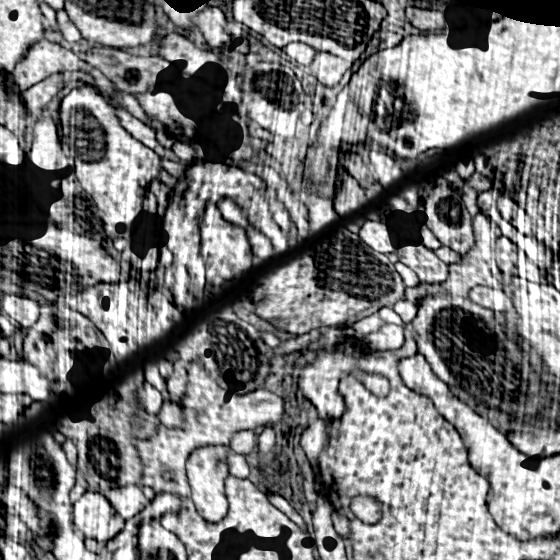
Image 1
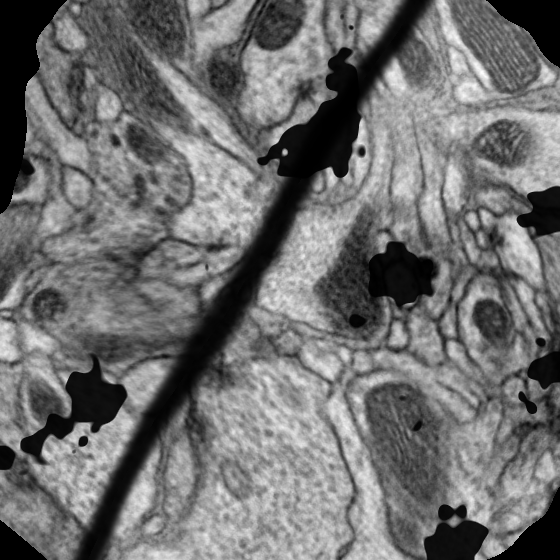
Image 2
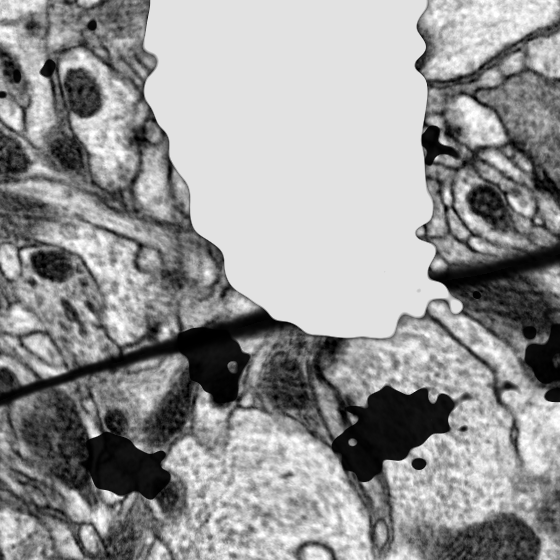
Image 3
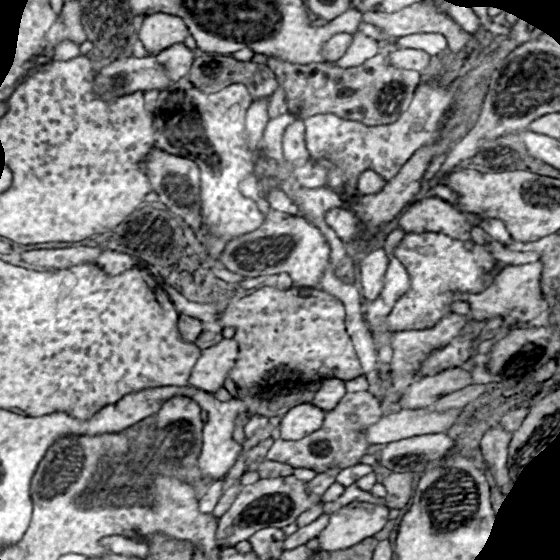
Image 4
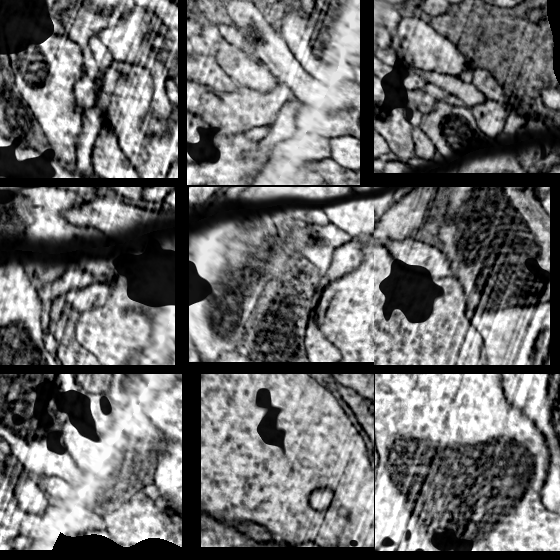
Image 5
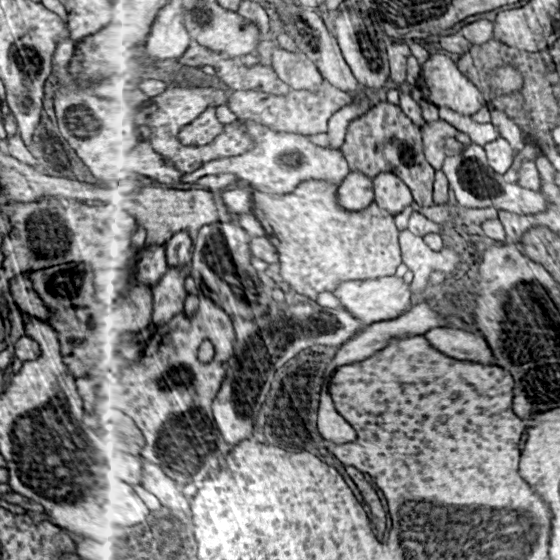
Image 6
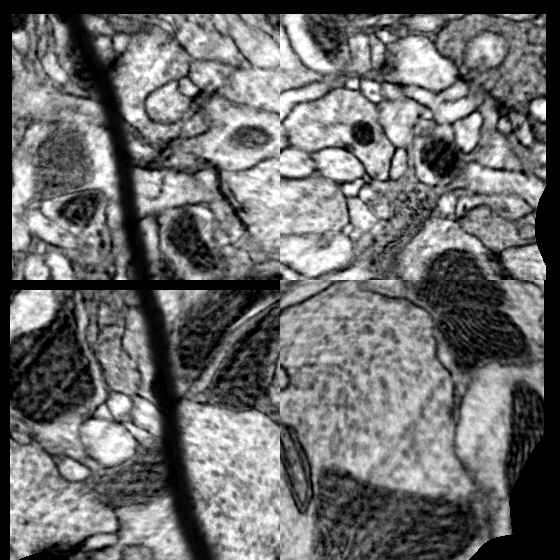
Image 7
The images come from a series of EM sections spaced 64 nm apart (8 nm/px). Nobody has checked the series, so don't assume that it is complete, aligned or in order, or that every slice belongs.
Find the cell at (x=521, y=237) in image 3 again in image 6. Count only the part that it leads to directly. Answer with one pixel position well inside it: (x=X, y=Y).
(x=474, y=184)

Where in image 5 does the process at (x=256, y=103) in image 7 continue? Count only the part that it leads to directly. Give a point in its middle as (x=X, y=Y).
(x=238, y=112)

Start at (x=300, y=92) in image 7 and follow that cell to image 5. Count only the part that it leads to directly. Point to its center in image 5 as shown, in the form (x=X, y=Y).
(x=284, y=128)

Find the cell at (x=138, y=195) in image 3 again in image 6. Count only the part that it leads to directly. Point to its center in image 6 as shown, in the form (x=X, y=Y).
(x=142, y=159)

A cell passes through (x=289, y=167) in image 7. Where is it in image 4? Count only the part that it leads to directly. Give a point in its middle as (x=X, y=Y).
(x=330, y=391)

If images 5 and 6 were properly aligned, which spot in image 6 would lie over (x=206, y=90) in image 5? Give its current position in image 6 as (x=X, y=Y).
(x=263, y=99)

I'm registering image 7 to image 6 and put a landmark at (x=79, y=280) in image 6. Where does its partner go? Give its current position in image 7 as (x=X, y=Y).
(x=91, y=208)

